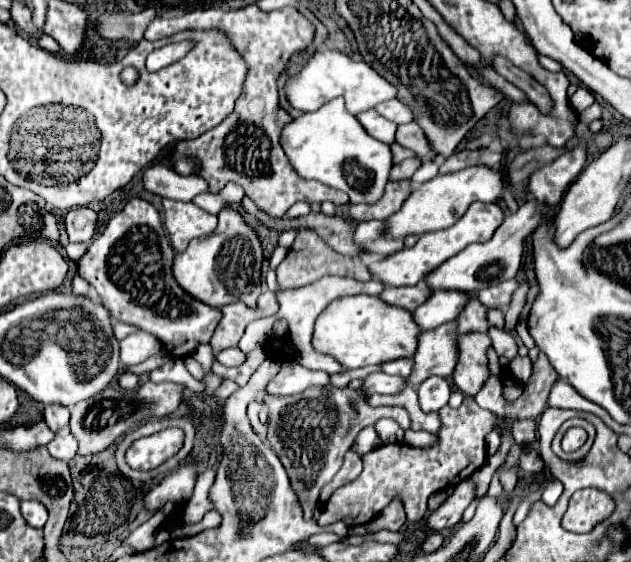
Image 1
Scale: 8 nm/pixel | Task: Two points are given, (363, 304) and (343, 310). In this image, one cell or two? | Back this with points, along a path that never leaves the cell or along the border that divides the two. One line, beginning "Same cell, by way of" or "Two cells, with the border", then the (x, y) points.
Same cell, by way of (353, 308)

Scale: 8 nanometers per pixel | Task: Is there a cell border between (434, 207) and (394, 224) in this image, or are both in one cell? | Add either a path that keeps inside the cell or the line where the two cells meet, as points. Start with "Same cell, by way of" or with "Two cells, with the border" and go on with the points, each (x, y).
Same cell, by way of (426, 206)

